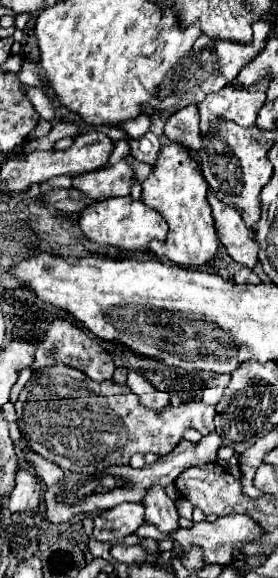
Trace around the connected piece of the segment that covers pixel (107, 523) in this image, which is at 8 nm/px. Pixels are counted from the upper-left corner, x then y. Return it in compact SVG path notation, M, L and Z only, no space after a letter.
M122 503L107 512L95 516L93 536L97 540L123 540L133 534L145 522L145 508L142 503Z

